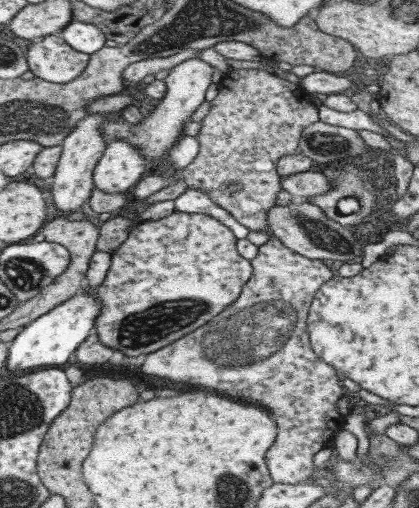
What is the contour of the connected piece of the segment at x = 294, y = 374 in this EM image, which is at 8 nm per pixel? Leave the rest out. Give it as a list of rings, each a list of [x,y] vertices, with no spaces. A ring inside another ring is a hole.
[[[276,238],[266,240],[266,243],[260,245],[257,248],[256,256],[249,261],[252,267],[251,276],[246,280],[246,283],[242,286],[238,297],[234,302],[226,306],[224,310],[220,312],[220,315],[216,315],[204,325],[198,327],[190,335],[184,335],[182,339],[178,339],[172,344],[165,345],[152,353],[146,354],[146,358],[139,365],[140,371],[146,375],[154,375],[154,377],[160,377],[160,379],[168,379],[168,381],[176,381],[176,383],[186,383],[190,387],[202,387],[202,391],[218,391],[222,395],[234,395],[234,399],[246,399],[246,401],[254,401],[256,405],[264,407],[272,417],[274,417],[276,425],[276,435],[274,441],[264,454],[264,461],[266,470],[272,483],[282,483],[282,485],[296,485],[296,483],[308,482],[317,472],[312,465],[312,459],[315,453],[318,453],[320,449],[327,447],[328,443],[333,439],[335,435],[338,435],[342,431],[344,423],[344,415],[338,413],[336,409],[336,401],[340,399],[340,395],[343,395],[342,387],[338,385],[337,371],[326,362],[322,361],[311,350],[308,336],[306,334],[305,320],[307,311],[311,304],[311,299],[314,297],[315,291],[332,277],[332,272],[328,263],[318,259],[307,259],[289,251],[282,243]]]

